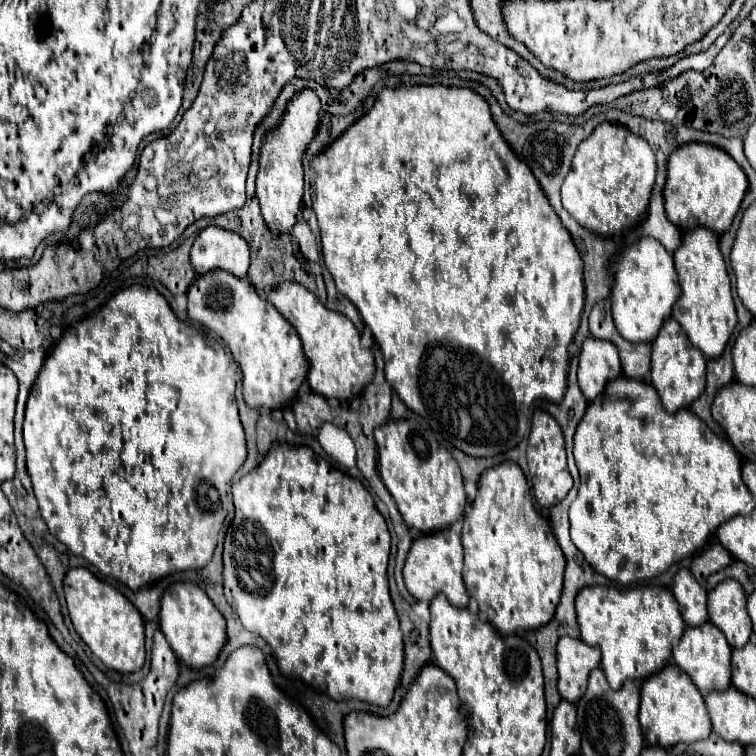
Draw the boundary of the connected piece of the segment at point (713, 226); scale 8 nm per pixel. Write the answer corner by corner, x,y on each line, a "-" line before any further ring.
704,142
684,144
670,154
668,180
664,186
666,216
682,230
704,226
714,234
724,234
732,226
746,188
748,180
744,170
722,148

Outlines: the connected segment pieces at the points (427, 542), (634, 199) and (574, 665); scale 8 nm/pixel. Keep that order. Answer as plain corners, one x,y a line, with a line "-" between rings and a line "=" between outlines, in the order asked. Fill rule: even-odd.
452,528
416,538
412,542
412,548
404,564
404,582
406,582
408,592
416,600
424,600
424,602
430,602
434,594
442,592
454,606
466,608
468,592
466,592
466,586
462,584
462,554
464,550
462,550
460,536
=
600,124
592,136
588,136
576,150
572,160
572,168
562,184
562,206
570,212
570,216
598,236
612,236
622,232
624,228
634,226
648,210
650,192
656,180
656,158
644,138
638,138
628,128
618,124
=
564,636
558,642
558,690
568,702
578,702
586,690
590,670
600,666
600,650

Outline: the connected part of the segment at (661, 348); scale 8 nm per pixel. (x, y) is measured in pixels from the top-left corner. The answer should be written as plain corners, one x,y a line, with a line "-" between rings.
668,318
662,324
656,340
652,342
652,384
658,390
660,402
668,414
688,408
706,386
706,358
700,354
700,350
690,346
686,332
674,318

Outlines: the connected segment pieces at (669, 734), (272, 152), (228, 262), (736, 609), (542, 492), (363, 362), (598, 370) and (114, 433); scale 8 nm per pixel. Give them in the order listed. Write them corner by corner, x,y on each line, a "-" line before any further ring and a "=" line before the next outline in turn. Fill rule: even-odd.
668,664
658,674
652,674
644,680
640,724
646,742
650,746
662,748
672,748
678,742
698,742
702,738
708,738
712,732
702,694
694,686
694,682
690,682
690,676
686,676
684,670
680,670
676,664
=
302,90
286,108
286,116
280,120
278,128
264,138
262,154
260,154
260,170
256,180
256,198
260,202
260,210
266,226
272,234
288,234
292,232
304,194
304,170
302,156
316,136
320,116
320,102
312,90
=
206,226
200,230
190,248
190,264
196,274
206,274
220,268
244,278
250,264
248,242
236,232
=
720,582
708,594
708,614
710,622
724,632
732,648
742,648
748,642
752,634
752,622
746,612
746,594
738,582
=
536,410
532,416
532,428
528,436
528,468
532,476
532,492
540,506
550,508
566,498
568,490
572,488
572,476
566,466
566,452
564,452
564,436
558,422
544,410
=
282,282
270,290
268,300
278,308
278,312
282,312
282,316
298,330
302,338
304,352
310,360
308,384
312,392
336,400
352,400
354,396
362,394
362,390
372,382
376,366
374,354
362,346
354,324
346,316
328,310
310,290
296,282
=
586,338
580,352
578,384
588,402
602,396
606,384
622,374
618,350
612,342
=
130,286
115,293
96,314
77,321
66,334
63,333
50,351
38,374
34,390
30,390
24,420
28,474
34,484
40,514
50,534
66,544
72,554
84,556
102,574
120,580
130,590
138,590
144,584
156,582
174,572
198,570
206,566
214,554
218,532
232,506
232,494
228,492
232,484
230,480
244,464
248,454
244,430
238,418
238,406
234,400
236,366
228,358
224,346
220,346
204,330
182,322
154,286

